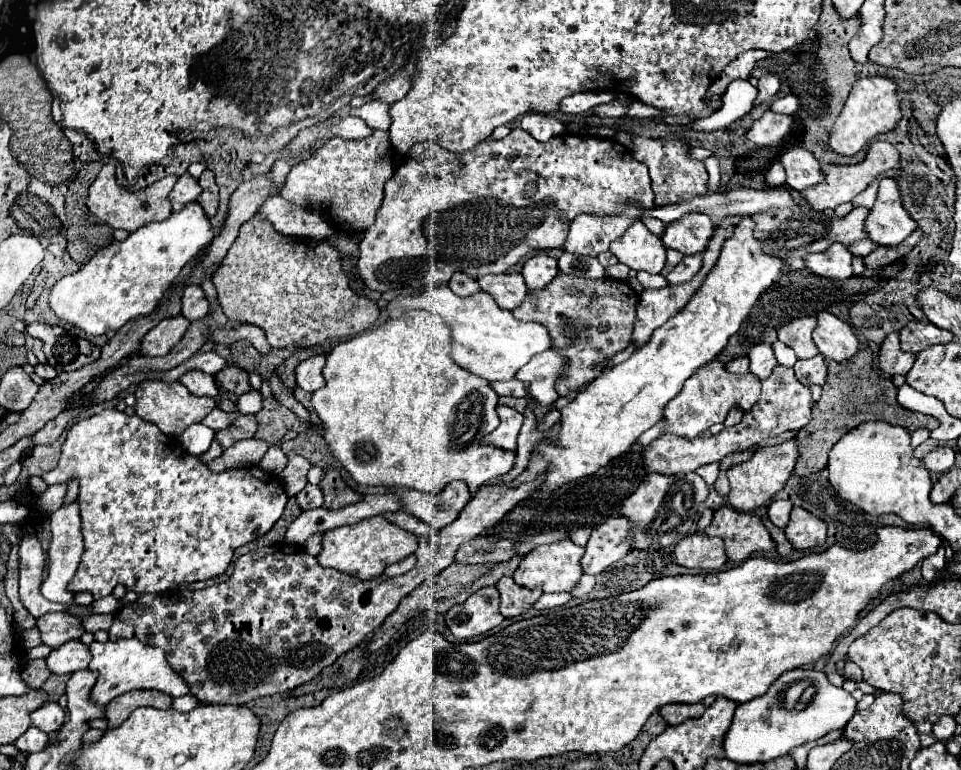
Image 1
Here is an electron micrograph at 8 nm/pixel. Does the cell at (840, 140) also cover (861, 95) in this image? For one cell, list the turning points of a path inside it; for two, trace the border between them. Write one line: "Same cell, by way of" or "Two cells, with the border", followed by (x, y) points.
Same cell, by way of (856, 118)

